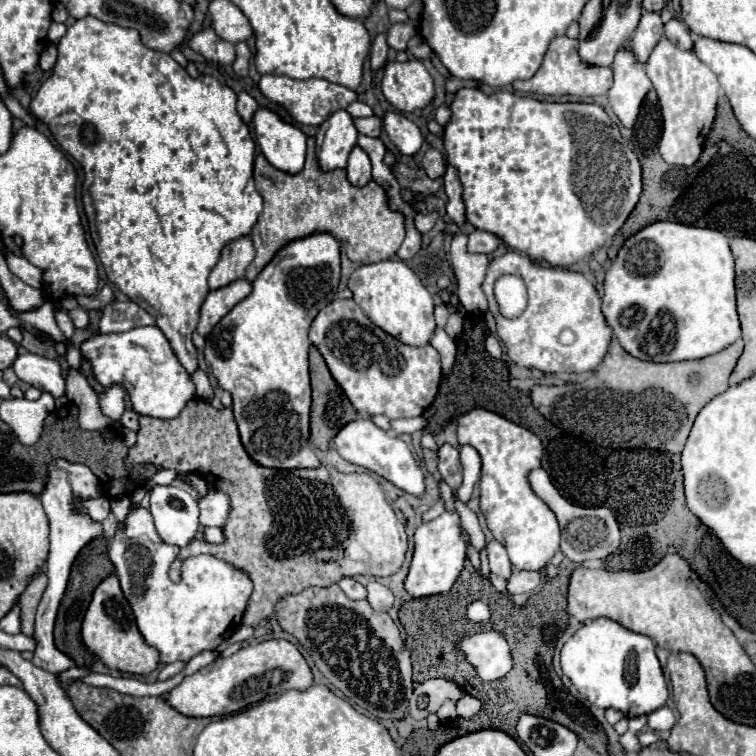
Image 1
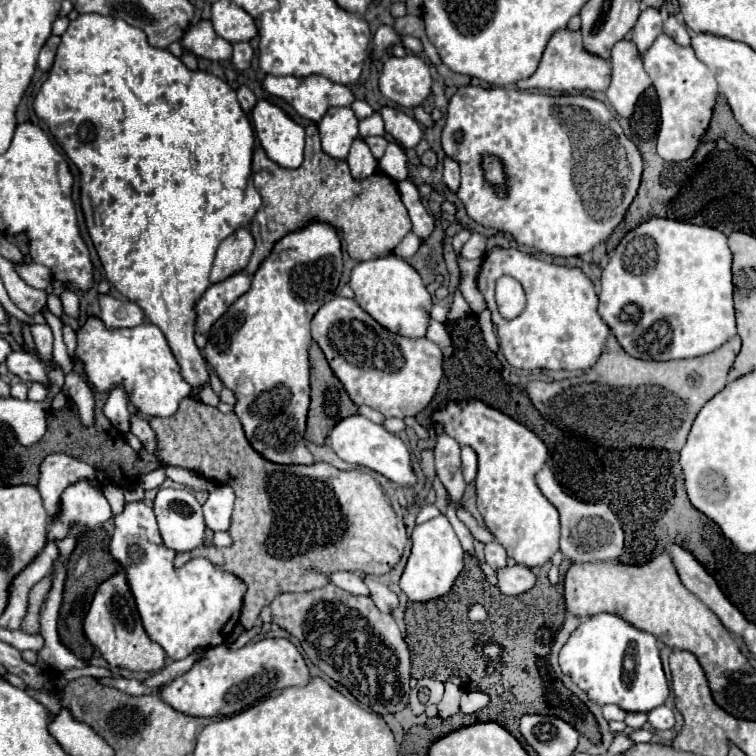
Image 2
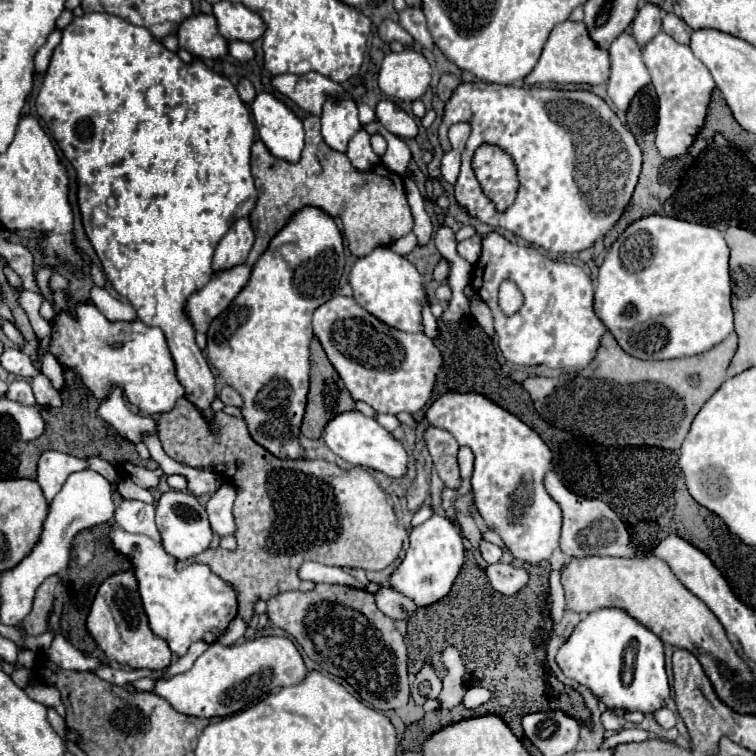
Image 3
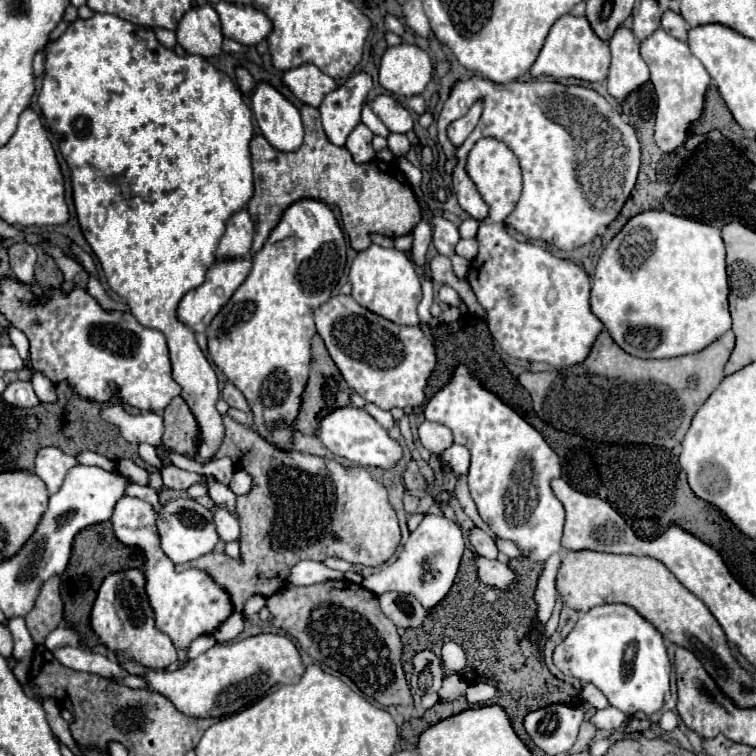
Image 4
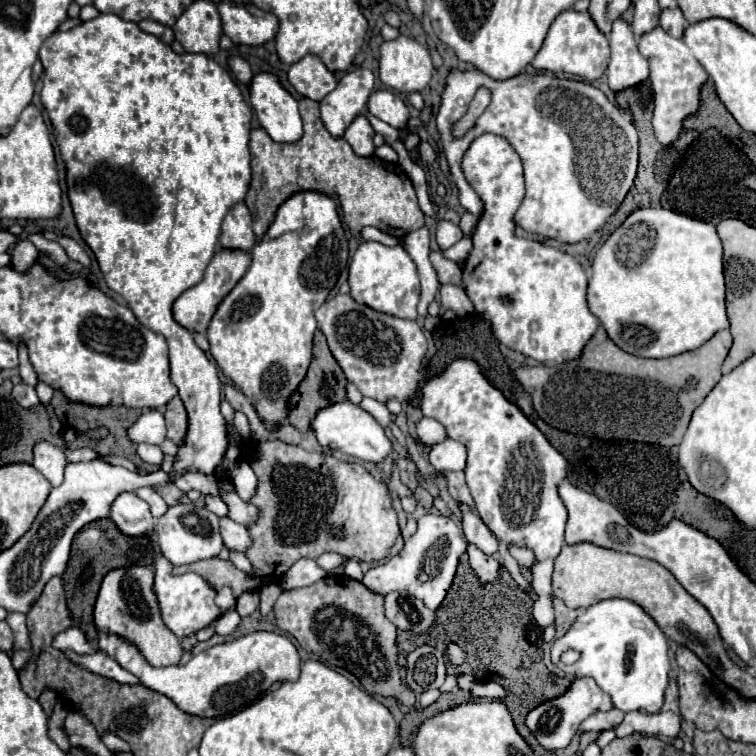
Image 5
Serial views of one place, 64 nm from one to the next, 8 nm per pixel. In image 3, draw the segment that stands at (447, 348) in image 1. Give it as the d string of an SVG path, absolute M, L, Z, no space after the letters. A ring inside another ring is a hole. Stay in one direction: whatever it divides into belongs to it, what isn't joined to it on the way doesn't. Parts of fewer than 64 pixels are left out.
M430 304L424 306L422 316L424 316L424 334L426 334L428 338L438 338L438 334L440 334L440 330L438 330L438 320L432 316Z

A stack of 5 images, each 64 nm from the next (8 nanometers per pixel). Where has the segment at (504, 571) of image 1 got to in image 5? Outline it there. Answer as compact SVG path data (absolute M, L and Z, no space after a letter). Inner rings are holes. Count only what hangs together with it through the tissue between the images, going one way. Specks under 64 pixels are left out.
M462 506L460 508L464 518L462 518L462 528L464 528L464 536L470 544L476 544L484 554L492 556L498 552L498 540L496 536L488 530L488 526L470 512L468 506Z

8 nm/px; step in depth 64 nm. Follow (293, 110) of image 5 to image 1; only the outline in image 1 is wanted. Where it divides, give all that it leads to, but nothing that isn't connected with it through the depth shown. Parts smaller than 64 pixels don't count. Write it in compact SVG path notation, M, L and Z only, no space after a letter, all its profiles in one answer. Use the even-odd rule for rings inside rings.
M260 108L254 114L254 136L264 158L278 170L298 174L306 162L306 136L300 128L282 122L274 112Z

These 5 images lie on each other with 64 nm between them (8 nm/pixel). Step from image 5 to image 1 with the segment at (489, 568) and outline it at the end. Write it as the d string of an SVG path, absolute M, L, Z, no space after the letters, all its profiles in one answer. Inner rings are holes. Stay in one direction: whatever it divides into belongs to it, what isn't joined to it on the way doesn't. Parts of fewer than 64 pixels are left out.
M530 570L512 572L512 576L510 576L510 580L508 580L508 590L510 590L510 594L534 592L538 586L542 586L542 576L540 576L540 572L530 572Z

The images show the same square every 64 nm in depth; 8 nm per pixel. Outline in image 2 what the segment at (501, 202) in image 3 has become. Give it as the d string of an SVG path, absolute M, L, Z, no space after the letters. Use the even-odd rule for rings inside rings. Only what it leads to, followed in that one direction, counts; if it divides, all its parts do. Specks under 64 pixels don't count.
M488 156L488 160L484 160L484 170L486 170L486 178L492 184L496 184L498 188L504 186L504 172L502 172L498 160L492 160L492 156Z

